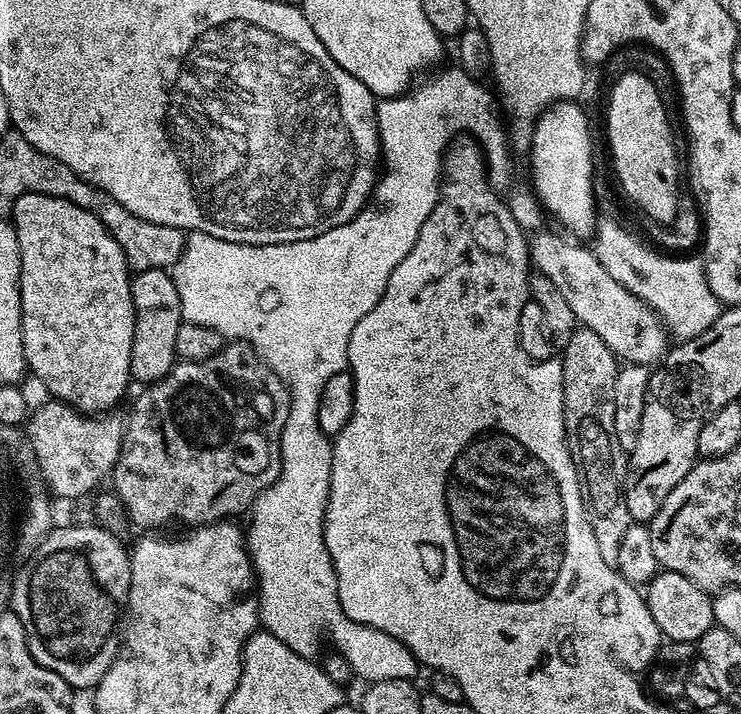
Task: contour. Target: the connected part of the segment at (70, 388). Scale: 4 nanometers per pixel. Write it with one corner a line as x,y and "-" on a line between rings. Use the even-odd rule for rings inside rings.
27,192
22,194
22,198
18,198
14,202
10,213
11,223
16,229
16,237
18,238
18,250
21,251
21,274
20,274
20,288
21,288
21,328
24,331
22,334
22,342
24,343
25,362
27,364
27,371
37,376
38,379
44,383
44,388
48,391
49,397
62,401
64,404
69,404
71,408
77,408
80,412
85,414
108,414
113,411
112,408
124,396
124,391
127,390
128,384
132,380
131,374
131,344
134,342
135,330
135,310
134,302
131,298
131,286
133,277
130,275
130,269
126,258
122,254
122,246
118,246
118,242
114,242
112,235
106,230
106,226
102,226
102,222
90,210
82,210
82,206
74,206
74,202
70,202
66,198
58,198
57,196
47,196
41,192

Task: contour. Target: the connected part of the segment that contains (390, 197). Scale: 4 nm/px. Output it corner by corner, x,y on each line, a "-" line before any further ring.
443,68
436,70
441,72
433,71
429,80
421,79
407,94
389,96
377,103
376,125
380,135
382,171
368,203
350,222
334,226
334,230
326,230
326,234
318,234
309,240
285,244
239,244
194,232
185,239
184,252
170,272
181,298
183,319
190,324
218,330
225,341
248,344
260,360
282,378
292,396
290,414
286,414
286,426
282,426
280,473
252,505
252,525
246,528
246,547
256,572
263,631
274,634
278,642
286,642
294,654
309,658
317,655
315,652
329,636
341,658
349,664
347,667
353,673
356,671
364,682
384,679
415,681
416,675
422,672
422,665
405,644
398,642
398,638
354,622
340,609
338,578
324,541
333,441
319,428
318,402
327,380
348,368
348,347
354,326
378,306
386,282
390,282
390,274
394,274
398,262
410,254
414,242
418,242
422,222
430,218
430,210
434,210
440,201
444,153
448,145
461,134
471,136
484,150
488,183
497,190
504,190
512,180
512,152
508,149
508,136
504,133
504,120
500,117
495,94
463,68

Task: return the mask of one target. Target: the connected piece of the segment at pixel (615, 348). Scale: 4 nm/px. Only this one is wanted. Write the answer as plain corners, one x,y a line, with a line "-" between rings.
540,232
529,239
531,267
549,278
565,297
577,323
594,330
610,346
617,359
625,363
649,366
657,363
667,351
668,332
655,309
646,306
620,282
615,281
589,247
582,247
578,245
581,243
558,234

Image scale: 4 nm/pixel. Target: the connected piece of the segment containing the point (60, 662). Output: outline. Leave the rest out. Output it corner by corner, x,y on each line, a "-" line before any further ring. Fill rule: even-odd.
54,528
33,559
17,572
10,604
26,630
32,657
46,670
54,670
72,689
92,690
112,664
102,656
101,649
108,638
108,628
118,628
118,624
112,621
112,600
104,602
108,596
100,596
100,587
88,580
88,568
80,560
72,560
72,556
84,556
76,532

